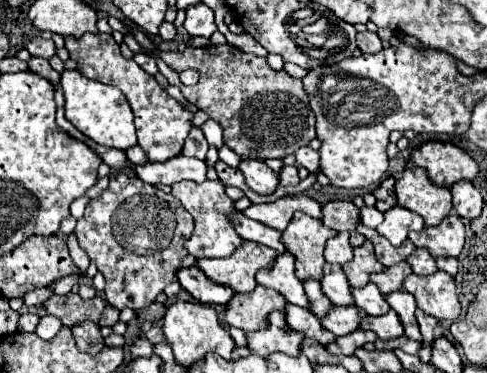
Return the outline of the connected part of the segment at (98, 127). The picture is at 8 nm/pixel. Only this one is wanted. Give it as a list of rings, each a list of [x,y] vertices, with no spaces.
[[[65,70],[61,74],[61,88],[65,94],[65,118],[85,136],[97,144],[105,144],[117,150],[129,150],[137,144],[133,112],[121,90],[97,80],[89,80],[77,70]]]

